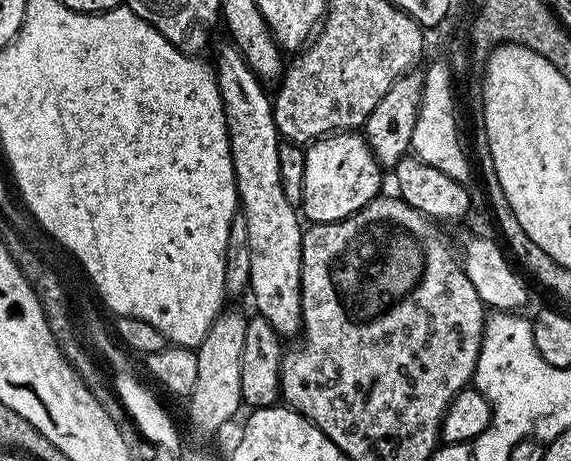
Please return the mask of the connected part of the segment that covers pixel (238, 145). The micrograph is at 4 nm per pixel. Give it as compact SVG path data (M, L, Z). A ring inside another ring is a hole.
M228 42L216 56L214 71L220 97L224 103L228 141L232 151L232 171L234 173L234 192L244 205L242 211L246 218L246 226L250 234L250 297L256 303L255 311L282 338L288 338L301 331L300 315L302 314L302 238L304 232L301 217L290 202L286 202L286 194L282 194L282 174L278 174L278 146L282 142L280 131L276 129L272 113L273 97L264 93L265 85L246 58L238 51L236 45Z

